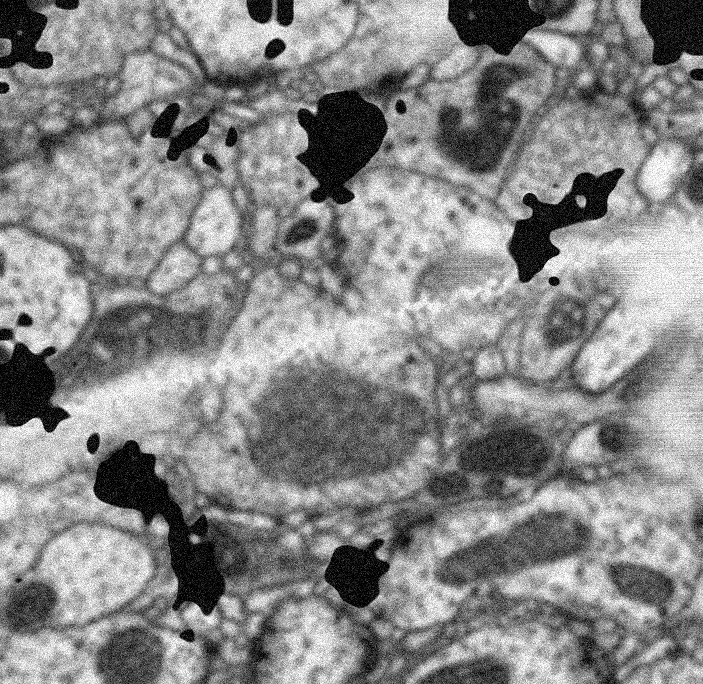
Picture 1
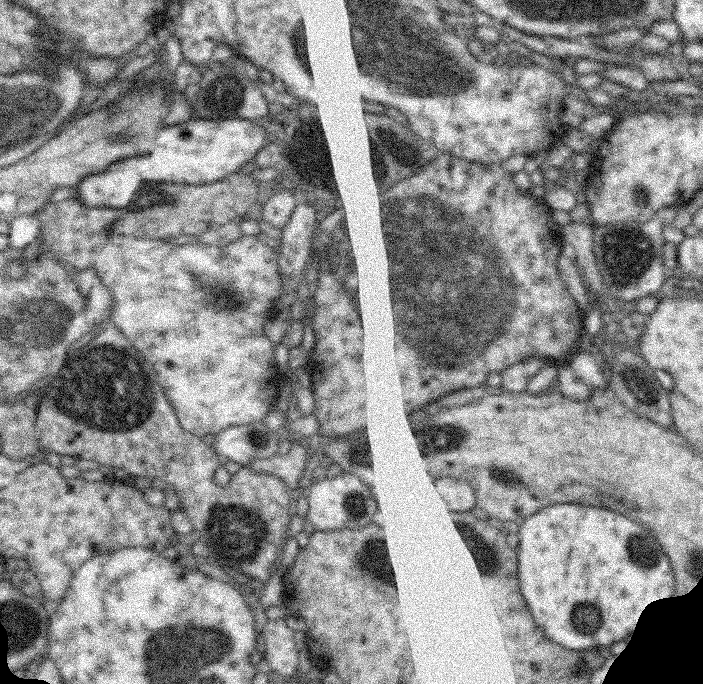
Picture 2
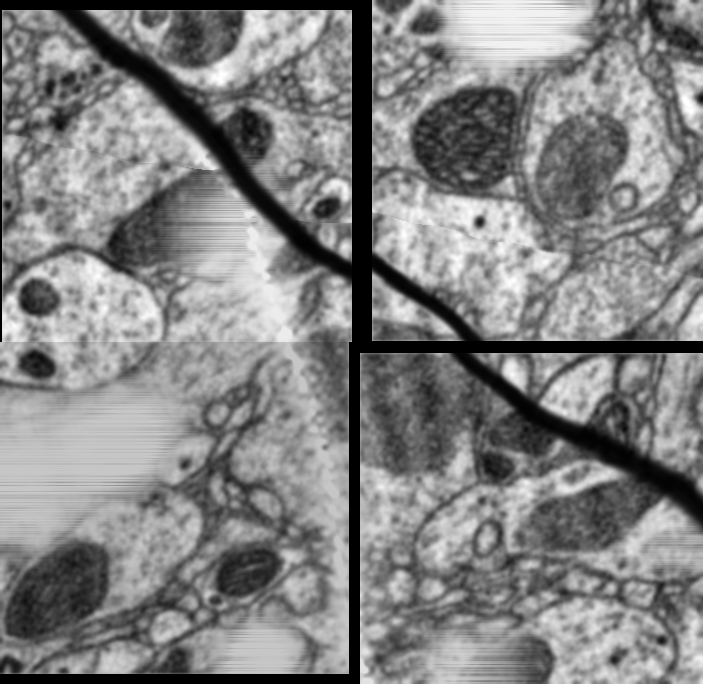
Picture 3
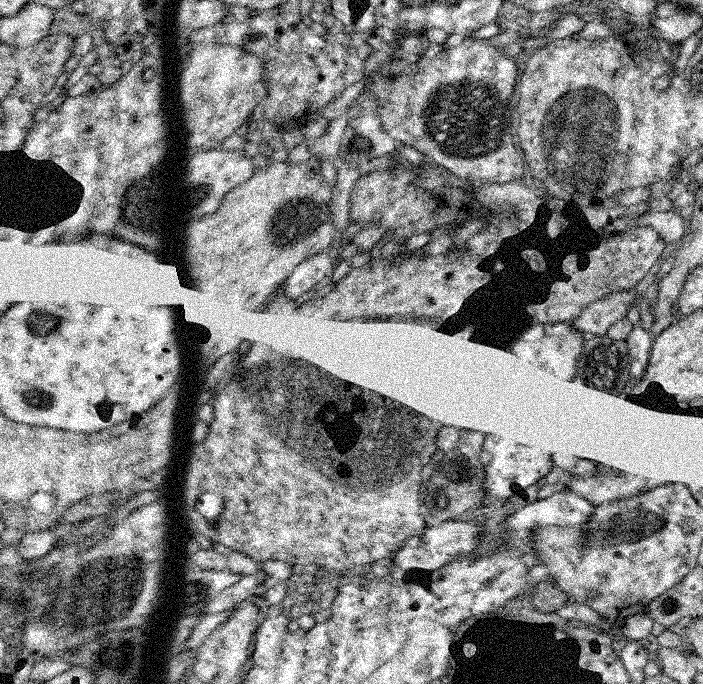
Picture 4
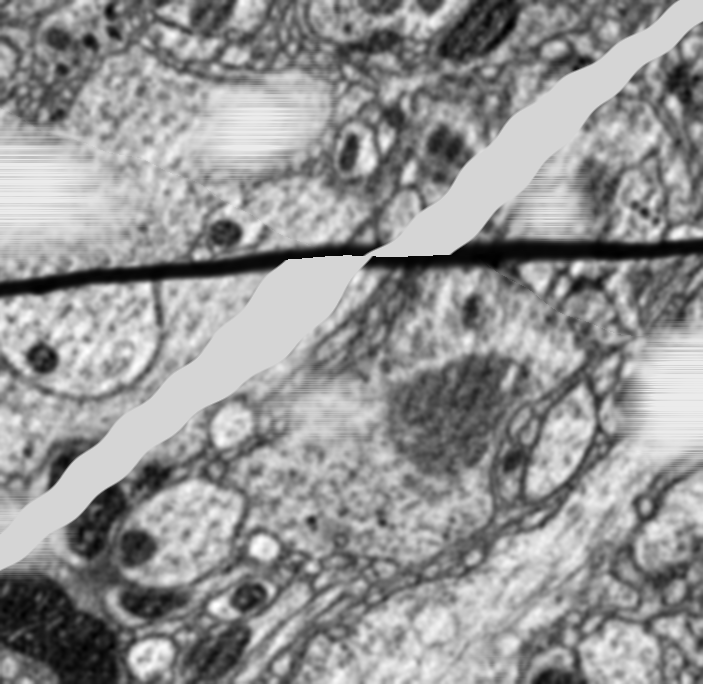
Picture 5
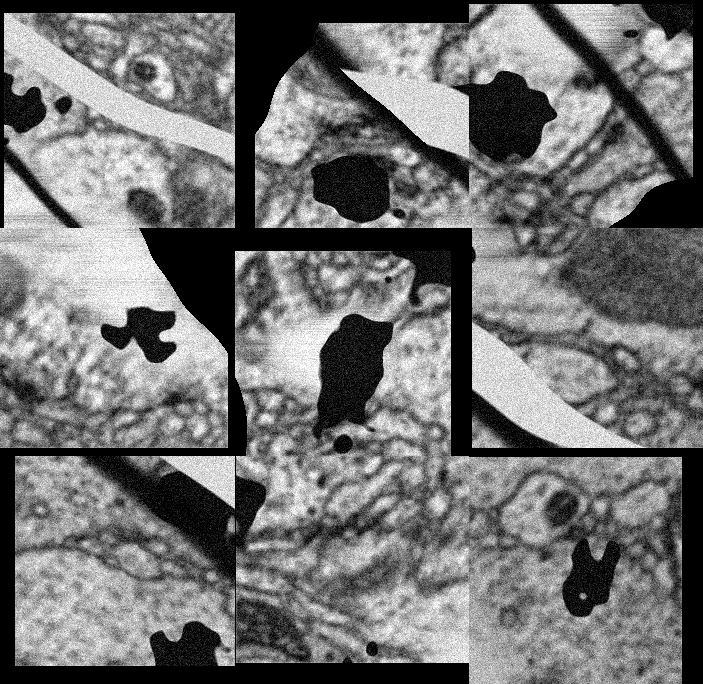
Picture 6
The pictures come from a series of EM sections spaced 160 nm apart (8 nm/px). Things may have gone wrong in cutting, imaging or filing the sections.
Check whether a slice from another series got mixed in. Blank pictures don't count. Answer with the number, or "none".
none

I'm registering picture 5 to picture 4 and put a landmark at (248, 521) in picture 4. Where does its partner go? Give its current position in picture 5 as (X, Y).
(307, 524)

